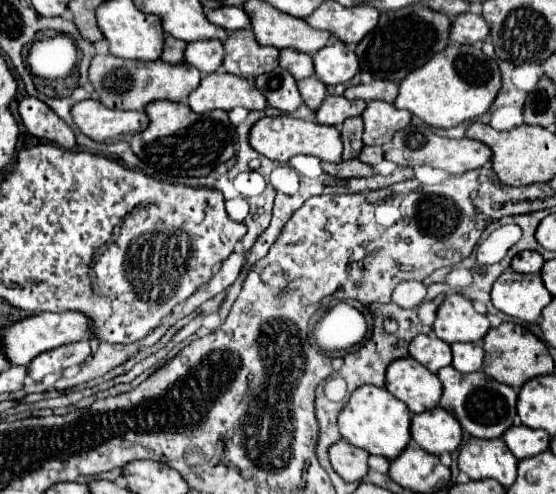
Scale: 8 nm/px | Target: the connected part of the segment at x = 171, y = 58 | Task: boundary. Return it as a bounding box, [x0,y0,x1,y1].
[162,36,188,64]

